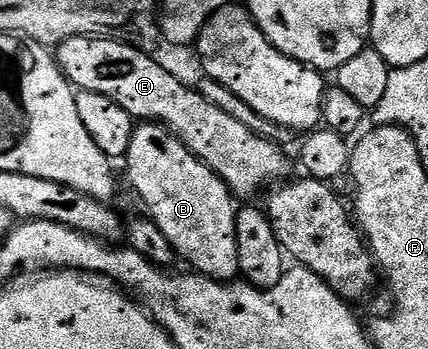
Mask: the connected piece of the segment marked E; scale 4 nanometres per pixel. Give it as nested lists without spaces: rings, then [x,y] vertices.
[[[71,38],[61,46],[55,47],[54,57],[73,87],[110,96],[110,100],[122,104],[122,108],[126,108],[126,112],[130,112],[134,120],[167,126],[172,133],[180,137],[182,144],[186,144],[186,148],[190,148],[194,156],[203,160],[227,184],[237,199],[255,199],[252,197],[259,192],[260,186],[267,187],[269,184],[279,183],[289,177],[288,158],[280,151],[283,149],[277,143],[255,134],[250,128],[246,128],[246,124],[234,120],[234,116],[226,116],[222,108],[214,108],[210,100],[201,96],[199,89],[179,83],[174,76],[170,76],[170,73],[155,62],[151,53],[139,50],[136,46],[128,46],[124,42],[117,42],[115,38]]]

